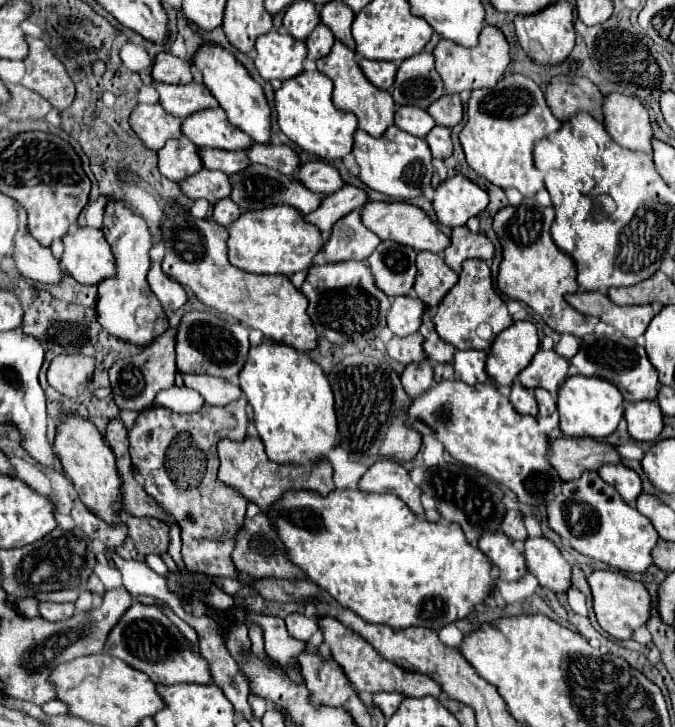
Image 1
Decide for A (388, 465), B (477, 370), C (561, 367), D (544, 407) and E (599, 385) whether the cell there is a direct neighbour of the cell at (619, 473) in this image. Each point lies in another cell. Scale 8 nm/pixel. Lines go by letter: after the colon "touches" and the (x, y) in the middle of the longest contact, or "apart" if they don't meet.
A: apart
B: apart
C: apart
D: apart
E: apart

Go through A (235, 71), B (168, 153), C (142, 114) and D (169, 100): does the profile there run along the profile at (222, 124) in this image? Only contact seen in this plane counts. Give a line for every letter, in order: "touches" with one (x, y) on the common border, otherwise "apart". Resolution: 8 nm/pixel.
A: touches (236, 126)
B: touches (191, 141)
C: touches (181, 127)
D: touches (200, 110)

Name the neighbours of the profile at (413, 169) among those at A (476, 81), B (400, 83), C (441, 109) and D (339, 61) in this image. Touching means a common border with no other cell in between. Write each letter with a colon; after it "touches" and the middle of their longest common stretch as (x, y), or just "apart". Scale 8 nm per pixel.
A: apart
B: apart
C: apart
D: touches (371, 134)

